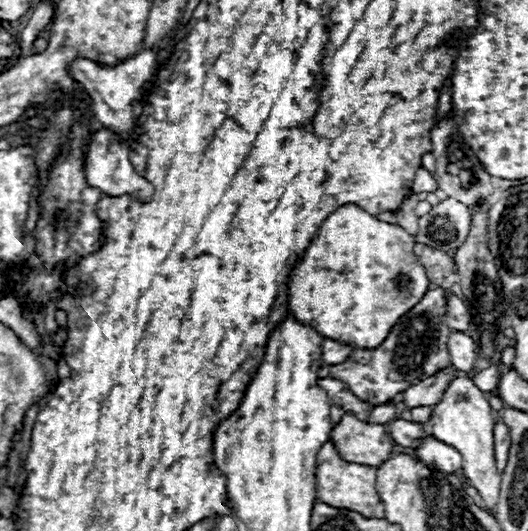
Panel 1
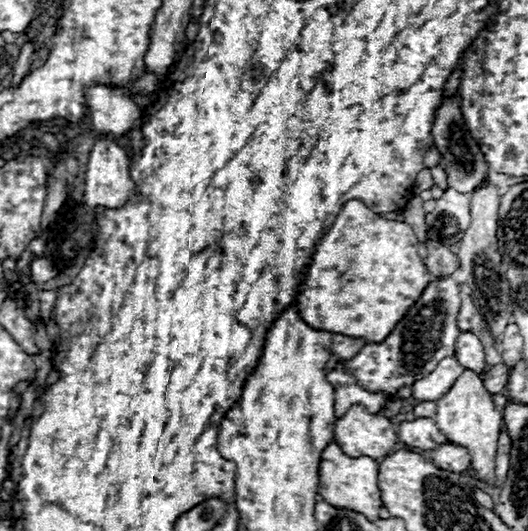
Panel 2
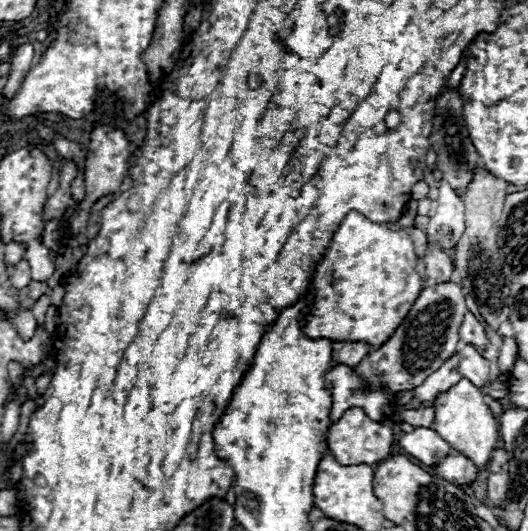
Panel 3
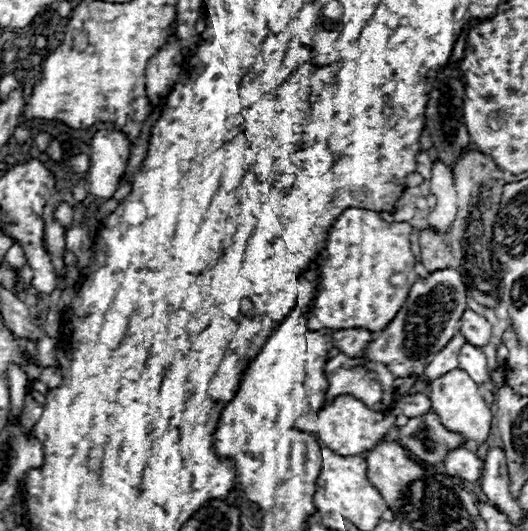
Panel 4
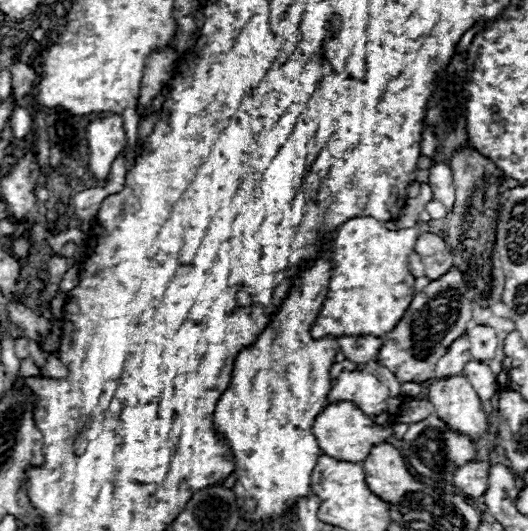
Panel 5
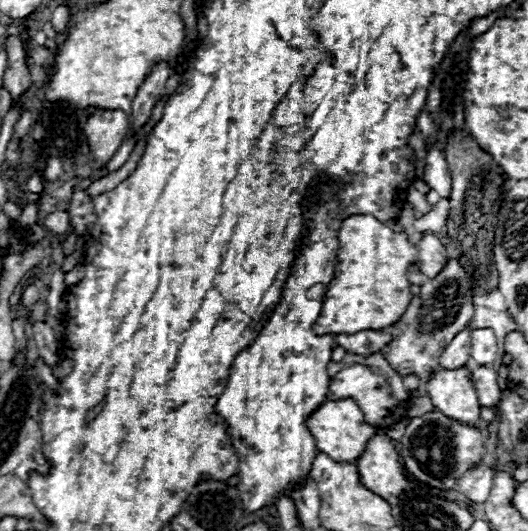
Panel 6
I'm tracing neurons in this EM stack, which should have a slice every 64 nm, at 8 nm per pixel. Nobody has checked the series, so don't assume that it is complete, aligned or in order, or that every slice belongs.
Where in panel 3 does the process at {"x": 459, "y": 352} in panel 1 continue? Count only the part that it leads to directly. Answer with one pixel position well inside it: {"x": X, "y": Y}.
{"x": 473, "y": 366}

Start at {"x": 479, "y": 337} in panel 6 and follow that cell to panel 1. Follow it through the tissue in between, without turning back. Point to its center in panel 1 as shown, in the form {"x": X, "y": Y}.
{"x": 459, "y": 319}

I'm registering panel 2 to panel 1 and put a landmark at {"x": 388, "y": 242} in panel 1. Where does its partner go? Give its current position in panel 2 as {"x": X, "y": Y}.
{"x": 393, "y": 239}

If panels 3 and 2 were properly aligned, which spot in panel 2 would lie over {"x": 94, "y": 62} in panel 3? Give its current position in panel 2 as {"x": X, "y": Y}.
{"x": 93, "y": 70}

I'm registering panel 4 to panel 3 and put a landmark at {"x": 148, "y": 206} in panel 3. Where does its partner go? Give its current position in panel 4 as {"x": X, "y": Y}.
{"x": 151, "y": 215}

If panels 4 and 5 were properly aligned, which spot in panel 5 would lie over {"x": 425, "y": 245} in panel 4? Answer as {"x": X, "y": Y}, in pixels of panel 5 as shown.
{"x": 428, "y": 254}

